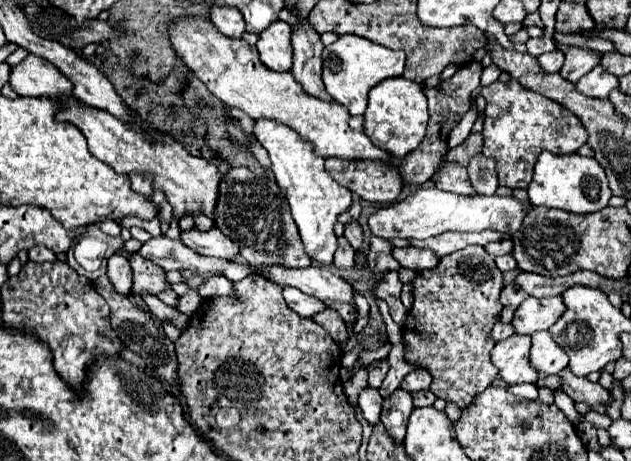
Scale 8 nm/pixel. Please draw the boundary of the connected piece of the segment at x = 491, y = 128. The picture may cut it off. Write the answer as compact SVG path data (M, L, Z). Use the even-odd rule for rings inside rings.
M517 80L493 82L481 90L487 100L483 126L483 156L495 160L499 186L527 188L533 176L537 156L547 150L551 154L575 154L587 142L587 130L581 120L561 104L525 90Z

